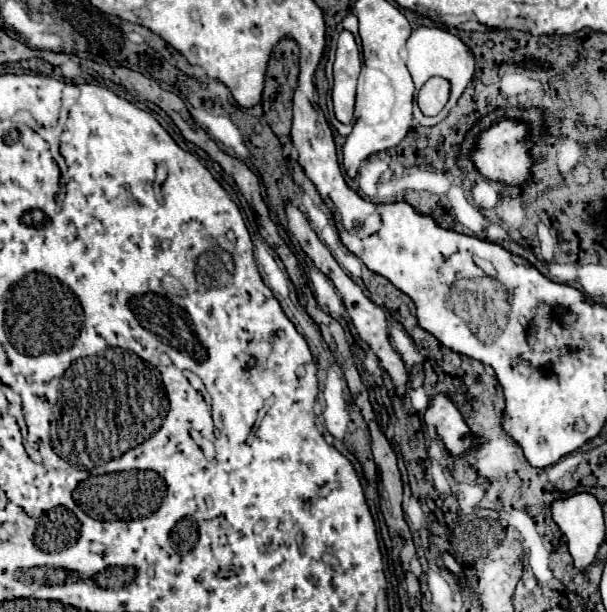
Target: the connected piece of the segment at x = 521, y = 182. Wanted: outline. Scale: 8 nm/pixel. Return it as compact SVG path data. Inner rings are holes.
M501 118L499 122L491 124L487 130L483 130L471 150L471 162L475 164L477 172L493 182L503 182L503 184L511 184L511 186L527 186L533 180L533 156L531 156L531 148L533 148L533 138L531 138L533 130L531 124L521 120L521 118Z

